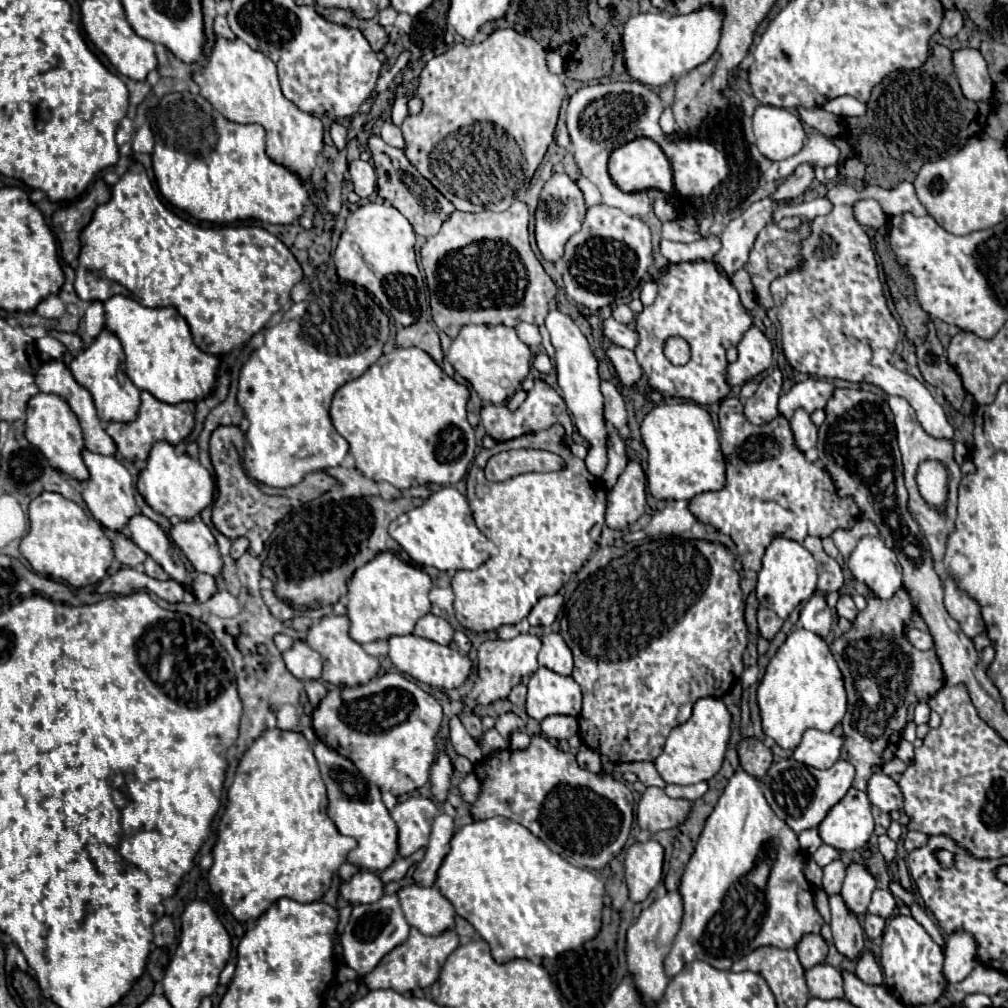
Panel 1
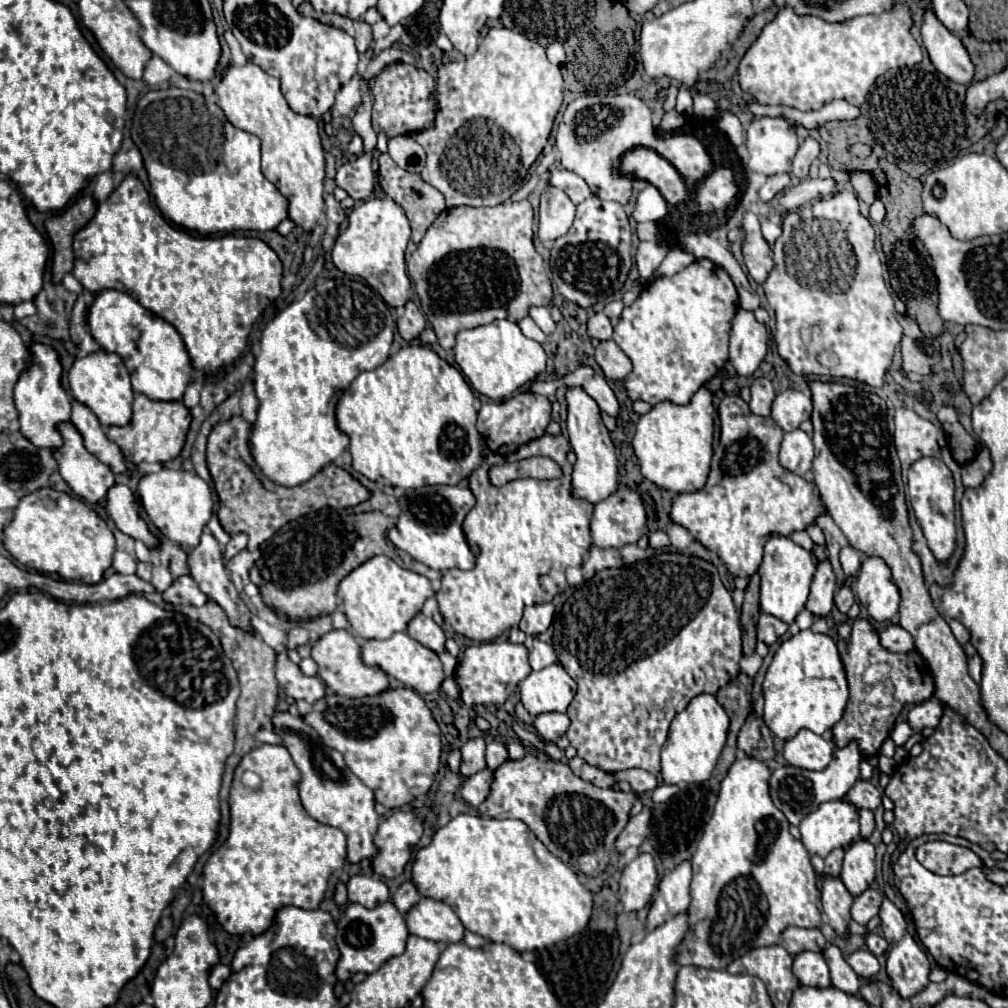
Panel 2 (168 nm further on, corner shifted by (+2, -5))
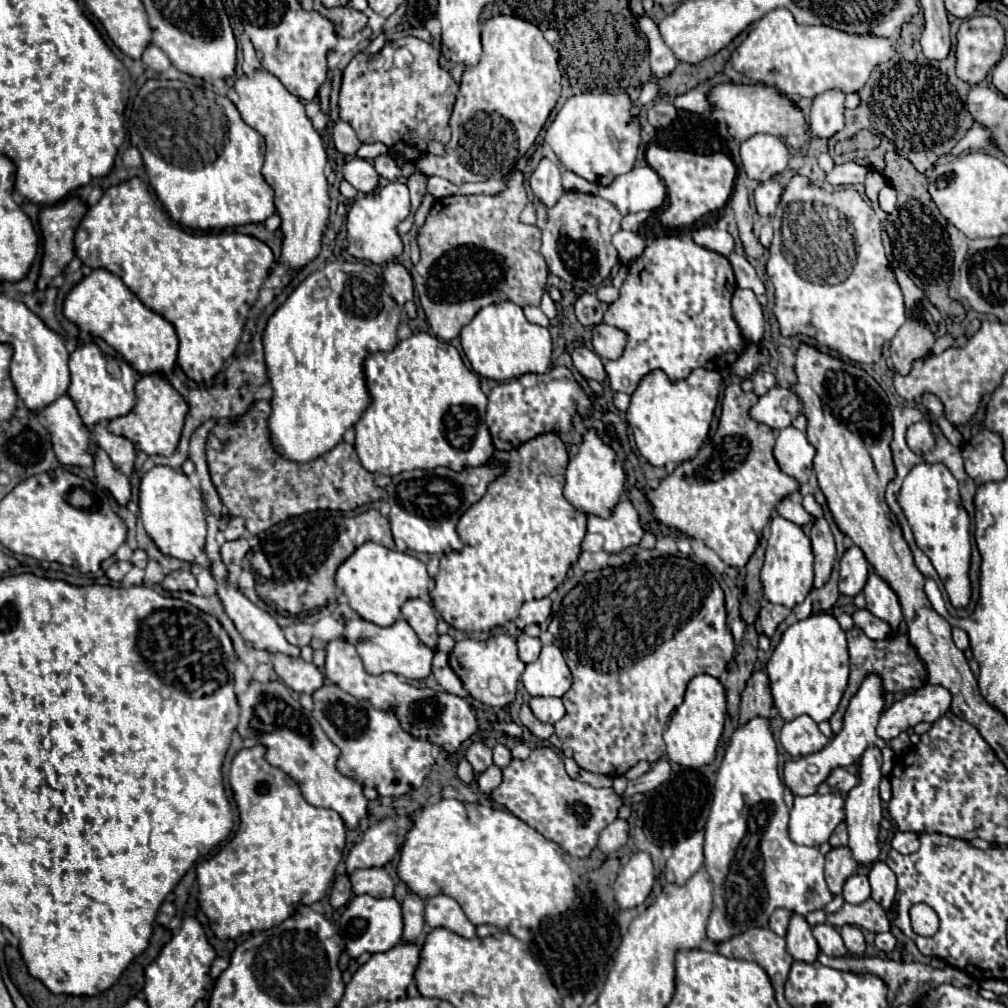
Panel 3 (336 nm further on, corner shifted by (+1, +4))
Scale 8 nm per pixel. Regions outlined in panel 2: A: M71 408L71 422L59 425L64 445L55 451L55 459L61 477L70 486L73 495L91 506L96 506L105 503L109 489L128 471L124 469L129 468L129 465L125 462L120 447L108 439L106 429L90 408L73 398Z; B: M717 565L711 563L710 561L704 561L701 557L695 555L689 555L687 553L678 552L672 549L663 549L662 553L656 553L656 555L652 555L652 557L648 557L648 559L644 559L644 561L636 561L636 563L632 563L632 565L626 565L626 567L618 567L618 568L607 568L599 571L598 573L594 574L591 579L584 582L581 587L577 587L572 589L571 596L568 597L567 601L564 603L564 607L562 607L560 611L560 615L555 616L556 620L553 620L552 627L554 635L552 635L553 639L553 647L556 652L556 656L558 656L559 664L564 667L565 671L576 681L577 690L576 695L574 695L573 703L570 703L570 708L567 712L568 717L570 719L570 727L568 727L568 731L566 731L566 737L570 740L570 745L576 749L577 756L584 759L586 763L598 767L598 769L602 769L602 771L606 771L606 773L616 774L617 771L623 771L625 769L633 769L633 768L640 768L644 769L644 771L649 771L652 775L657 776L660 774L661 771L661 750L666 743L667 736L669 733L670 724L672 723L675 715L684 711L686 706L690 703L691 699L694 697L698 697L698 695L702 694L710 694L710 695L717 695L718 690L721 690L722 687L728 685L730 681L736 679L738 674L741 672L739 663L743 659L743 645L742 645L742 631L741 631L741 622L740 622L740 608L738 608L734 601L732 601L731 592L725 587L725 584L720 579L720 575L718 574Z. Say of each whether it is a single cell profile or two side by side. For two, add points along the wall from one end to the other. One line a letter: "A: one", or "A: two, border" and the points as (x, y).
A: two, border (71, 421), (71, 424), (81, 437), (83, 446), (101, 460), (118, 478)
B: one

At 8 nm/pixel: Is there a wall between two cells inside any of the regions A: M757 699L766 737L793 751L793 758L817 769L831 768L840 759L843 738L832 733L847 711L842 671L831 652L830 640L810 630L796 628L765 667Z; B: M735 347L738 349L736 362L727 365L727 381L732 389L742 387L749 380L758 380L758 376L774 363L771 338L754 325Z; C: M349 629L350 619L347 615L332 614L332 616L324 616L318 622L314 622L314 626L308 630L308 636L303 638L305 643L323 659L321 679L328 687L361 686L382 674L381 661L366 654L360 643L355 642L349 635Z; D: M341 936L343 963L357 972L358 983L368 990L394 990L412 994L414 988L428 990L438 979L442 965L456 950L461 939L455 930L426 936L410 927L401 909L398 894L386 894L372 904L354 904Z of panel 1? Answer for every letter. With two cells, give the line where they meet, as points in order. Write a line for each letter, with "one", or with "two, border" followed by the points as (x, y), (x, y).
A: two, border (831, 731), (822, 731), (815, 728), (806, 729), (793, 748), (793, 751)
B: one
C: one
D: two, border (411, 927), (406, 939), (402, 943), (396, 945), (368, 973), (358, 979)

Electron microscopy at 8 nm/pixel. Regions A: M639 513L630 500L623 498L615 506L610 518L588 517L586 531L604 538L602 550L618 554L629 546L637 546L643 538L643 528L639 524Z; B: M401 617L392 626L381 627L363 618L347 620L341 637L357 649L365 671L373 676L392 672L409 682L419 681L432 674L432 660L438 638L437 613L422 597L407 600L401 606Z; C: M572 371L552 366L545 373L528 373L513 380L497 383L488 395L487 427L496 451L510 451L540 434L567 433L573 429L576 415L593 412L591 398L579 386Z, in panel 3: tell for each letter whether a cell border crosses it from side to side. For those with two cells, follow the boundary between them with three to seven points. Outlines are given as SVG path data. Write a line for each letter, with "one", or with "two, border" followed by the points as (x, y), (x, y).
A: one
B: two, border (401, 617), (407, 622), (415, 635), (431, 649)
C: one

